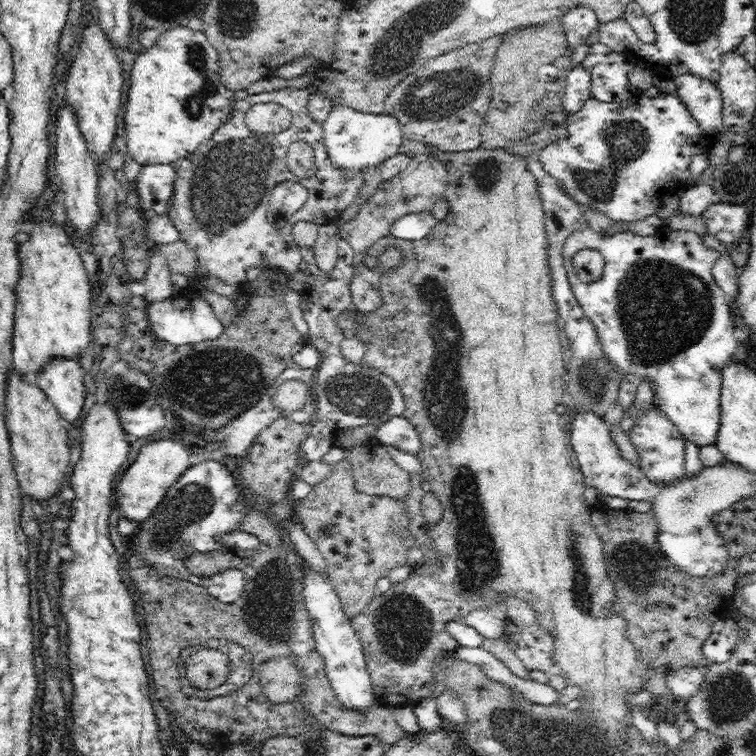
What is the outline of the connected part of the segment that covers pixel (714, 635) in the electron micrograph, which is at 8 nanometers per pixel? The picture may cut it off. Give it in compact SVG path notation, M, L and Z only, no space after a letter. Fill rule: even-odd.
M730 615L724 619L718 619L702 647L707 664L726 662L732 653L735 653L735 642L740 637L741 632L737 623Z

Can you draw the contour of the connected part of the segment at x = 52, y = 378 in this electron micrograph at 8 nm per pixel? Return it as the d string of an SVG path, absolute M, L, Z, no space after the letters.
M57 358L40 368L36 384L46 393L64 420L76 426L86 398L84 377L78 358Z

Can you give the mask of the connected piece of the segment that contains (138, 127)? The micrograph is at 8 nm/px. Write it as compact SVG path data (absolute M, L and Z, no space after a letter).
M187 26L161 32L158 40L137 56L130 75L125 112L125 144L129 157L140 163L172 164L194 152L230 118L235 105L234 93L224 86L219 75L219 54L207 36Z

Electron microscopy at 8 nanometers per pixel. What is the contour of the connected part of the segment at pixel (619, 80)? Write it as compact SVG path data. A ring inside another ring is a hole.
M601 42L589 46L589 53L581 62L590 71L590 90L596 100L602 102L620 102L626 99L632 85L628 81L628 73L632 66L623 54L610 50Z

